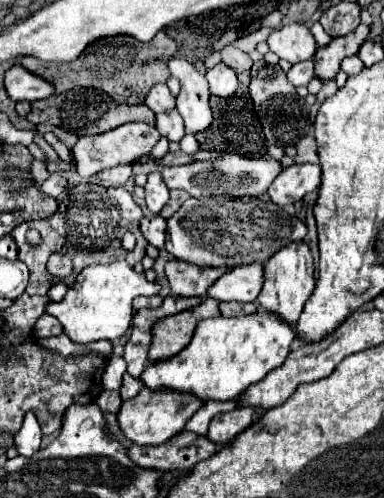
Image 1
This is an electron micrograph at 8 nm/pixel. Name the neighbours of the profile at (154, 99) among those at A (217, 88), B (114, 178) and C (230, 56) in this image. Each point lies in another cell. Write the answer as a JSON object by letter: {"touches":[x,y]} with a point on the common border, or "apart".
{"A":"apart","B":"apart","C":"apart"}

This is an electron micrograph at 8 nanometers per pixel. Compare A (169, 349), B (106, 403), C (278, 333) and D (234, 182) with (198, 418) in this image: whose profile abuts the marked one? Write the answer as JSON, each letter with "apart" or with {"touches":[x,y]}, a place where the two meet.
{"A":"apart","B":"apart","C":{"touches":[220,400]},"D":"apart"}

